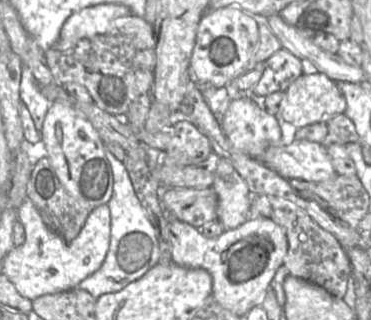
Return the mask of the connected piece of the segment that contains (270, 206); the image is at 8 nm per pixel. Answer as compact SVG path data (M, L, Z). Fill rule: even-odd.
M253 193L248 219L258 218L269 218L284 229L288 251L282 266L288 269L290 276L315 283L337 298L344 297L351 274L351 264L346 250L334 235L320 227L296 204L274 196Z

